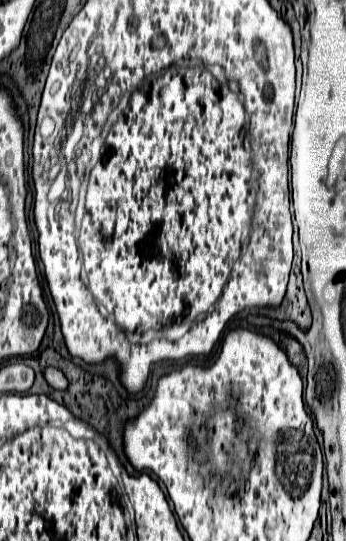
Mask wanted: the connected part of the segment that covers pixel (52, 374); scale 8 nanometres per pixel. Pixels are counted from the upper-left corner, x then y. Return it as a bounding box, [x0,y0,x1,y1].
[45,367,69,389]

